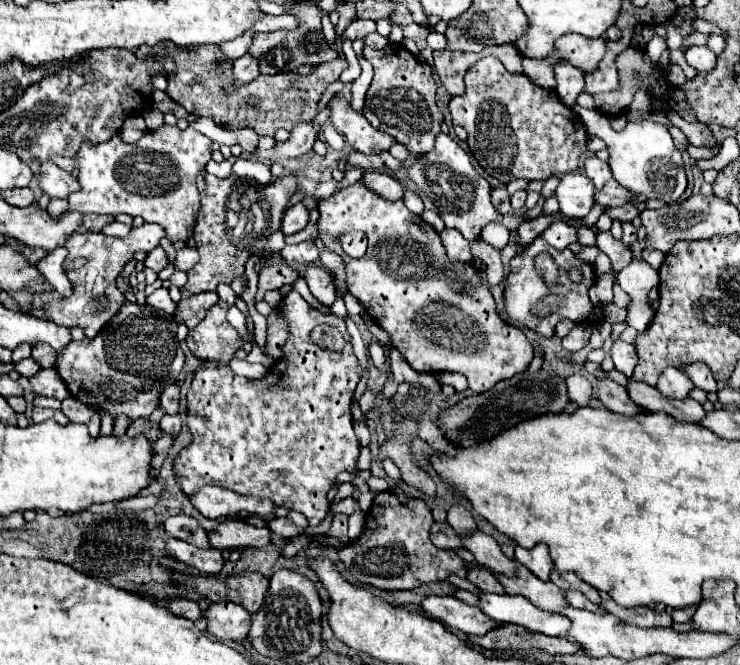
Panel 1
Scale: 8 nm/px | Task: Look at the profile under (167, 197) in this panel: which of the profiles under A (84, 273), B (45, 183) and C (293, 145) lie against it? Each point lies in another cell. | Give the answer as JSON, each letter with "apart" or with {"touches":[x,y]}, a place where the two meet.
{"A":{"touches":[159,225]},"B":{"touches":[78,185]},"C":"apart"}

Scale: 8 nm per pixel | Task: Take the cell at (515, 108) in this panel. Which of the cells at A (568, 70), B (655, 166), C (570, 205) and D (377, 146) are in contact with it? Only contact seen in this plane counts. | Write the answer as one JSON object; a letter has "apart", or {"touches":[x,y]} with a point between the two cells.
{"A":{"touches":[561,99]},"B":{"touches":[581,119]},"C":{"touches":[569,171]},"D":"apart"}

